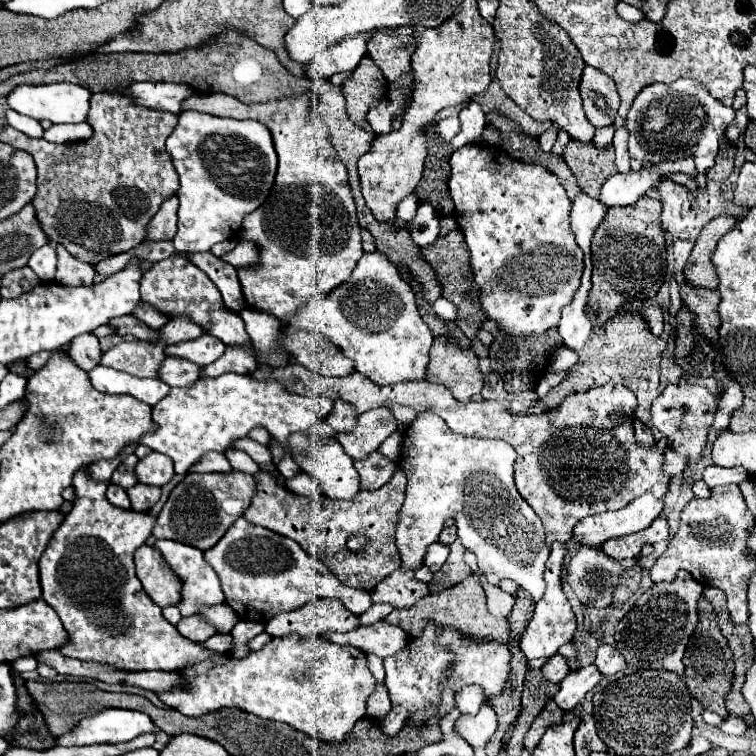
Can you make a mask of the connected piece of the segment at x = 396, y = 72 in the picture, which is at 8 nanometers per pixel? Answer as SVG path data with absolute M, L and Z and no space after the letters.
M377 33L377 37L369 41L369 57L377 61L379 69L385 73L385 79L393 83L397 81L397 77L401 77L401 73L409 73L415 45L417 41L409 45L409 49L401 49L401 45L397 47L397 41L393 41L389 33Z

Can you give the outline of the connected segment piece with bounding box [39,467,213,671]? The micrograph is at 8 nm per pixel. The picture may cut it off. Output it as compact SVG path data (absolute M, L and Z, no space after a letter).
M81 467L73 475L73 511L63 519L59 529L55 529L47 549L39 559L43 599L55 609L67 631L67 643L59 647L59 651L71 659L97 661L113 665L115 669L131 671L181 671L185 665L203 661L213 651L207 651L199 643L181 637L181 633L177 633L177 629L163 619L161 609L149 601L149 595L145 595L141 583L135 577L133 553L147 541L147 537L151 537L155 517L111 505L105 497L107 487L109 481L95 481L89 477L89 467Z

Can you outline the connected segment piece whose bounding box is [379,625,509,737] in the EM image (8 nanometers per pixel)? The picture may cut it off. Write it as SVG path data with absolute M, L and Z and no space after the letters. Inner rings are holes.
M427 625L423 637L409 639L399 653L385 657L383 661L387 671L385 685L391 695L391 711L379 723L379 727L387 737L395 737L401 731L409 713L439 705L441 693L447 689L453 689L453 693L457 693L461 691L461 687L477 683L485 689L485 697L497 697L497 693L505 689L505 677L509 677L507 645L497 641L477 641L457 633L455 629L443 629L443 633L439 635L435 625ZM451 665L455 665L453 675L445 679L445 671Z

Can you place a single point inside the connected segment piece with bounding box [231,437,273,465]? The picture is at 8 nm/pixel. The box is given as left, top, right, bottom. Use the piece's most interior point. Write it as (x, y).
(259, 453)

